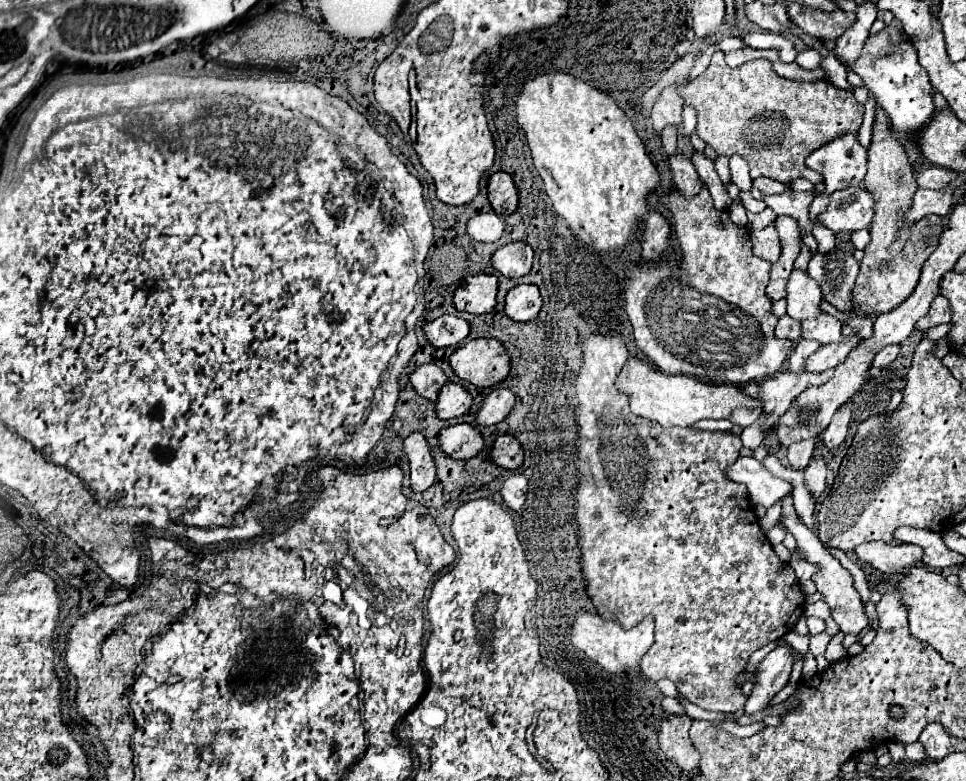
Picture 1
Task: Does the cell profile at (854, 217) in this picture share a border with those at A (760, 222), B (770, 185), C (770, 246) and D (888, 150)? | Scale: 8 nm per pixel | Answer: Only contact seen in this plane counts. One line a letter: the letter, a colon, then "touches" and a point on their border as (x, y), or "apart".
A: apart
B: apart
C: apart
D: touches (873, 204)

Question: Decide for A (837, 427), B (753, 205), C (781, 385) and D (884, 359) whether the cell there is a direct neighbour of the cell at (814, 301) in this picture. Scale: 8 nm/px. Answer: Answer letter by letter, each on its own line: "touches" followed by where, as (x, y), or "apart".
A: apart
B: apart
C: apart
D: apart

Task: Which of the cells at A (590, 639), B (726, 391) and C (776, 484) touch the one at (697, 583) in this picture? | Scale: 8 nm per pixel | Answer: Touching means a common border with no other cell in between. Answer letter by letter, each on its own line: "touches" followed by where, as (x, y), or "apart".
A: touches (650, 647)
B: touches (640, 415)
C: touches (738, 482)

